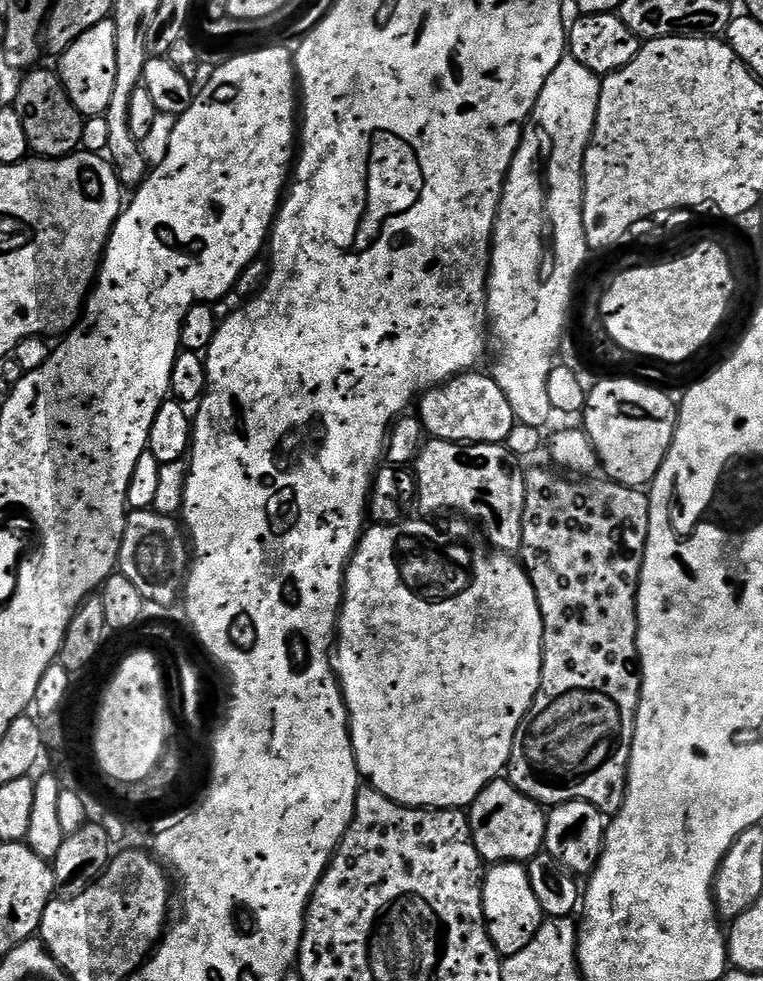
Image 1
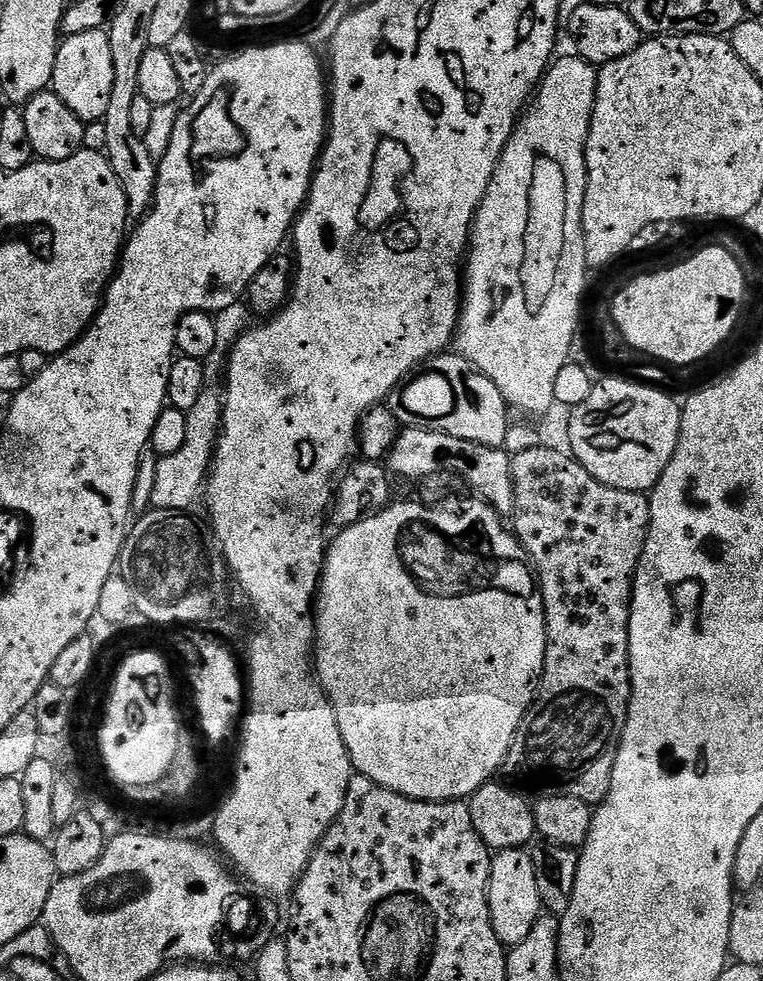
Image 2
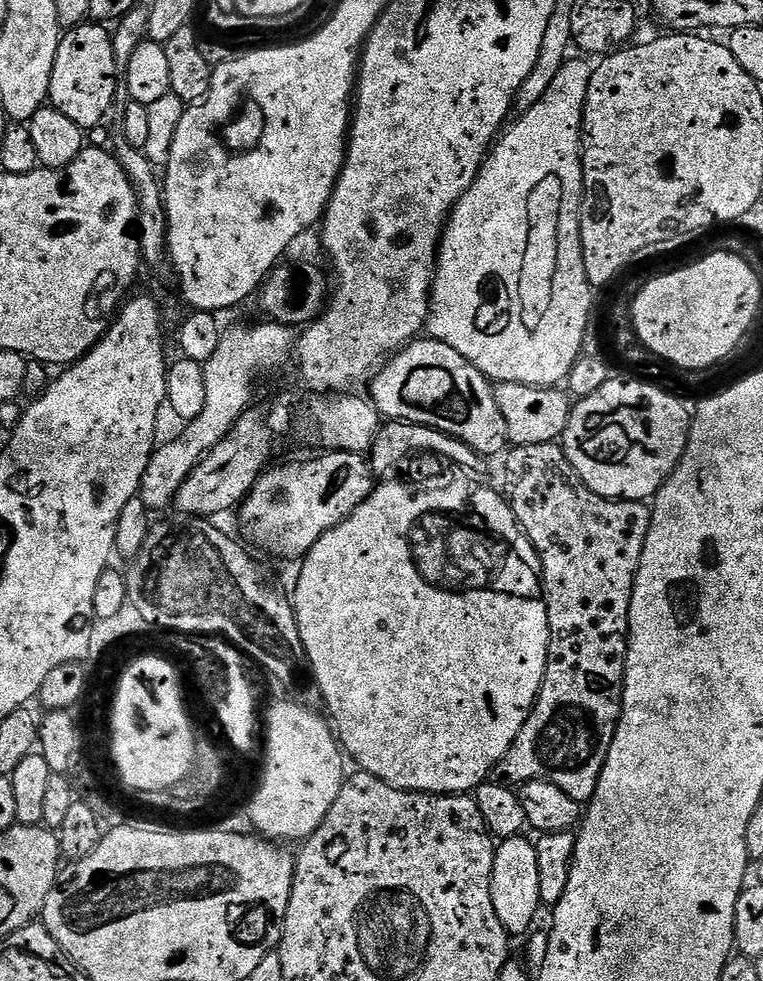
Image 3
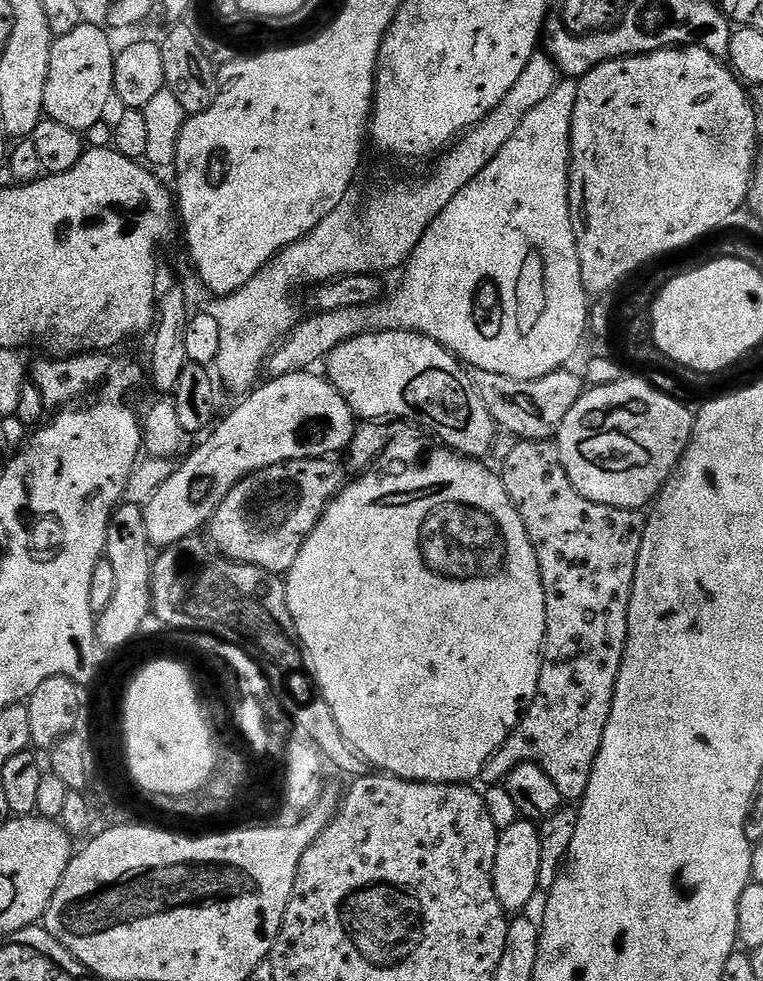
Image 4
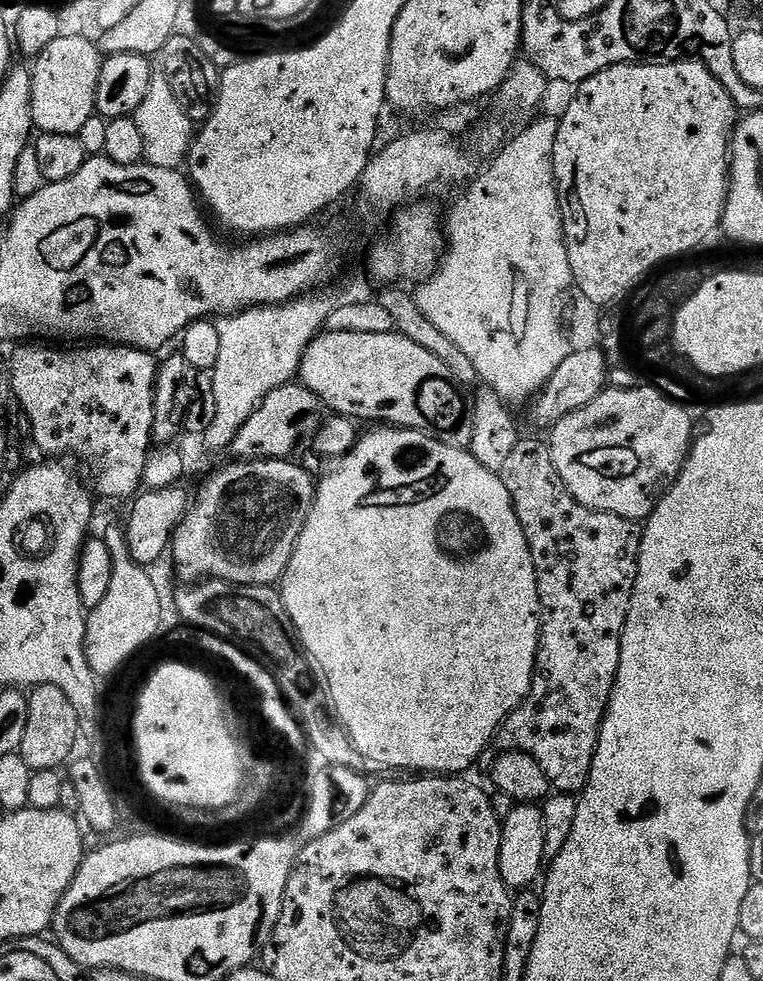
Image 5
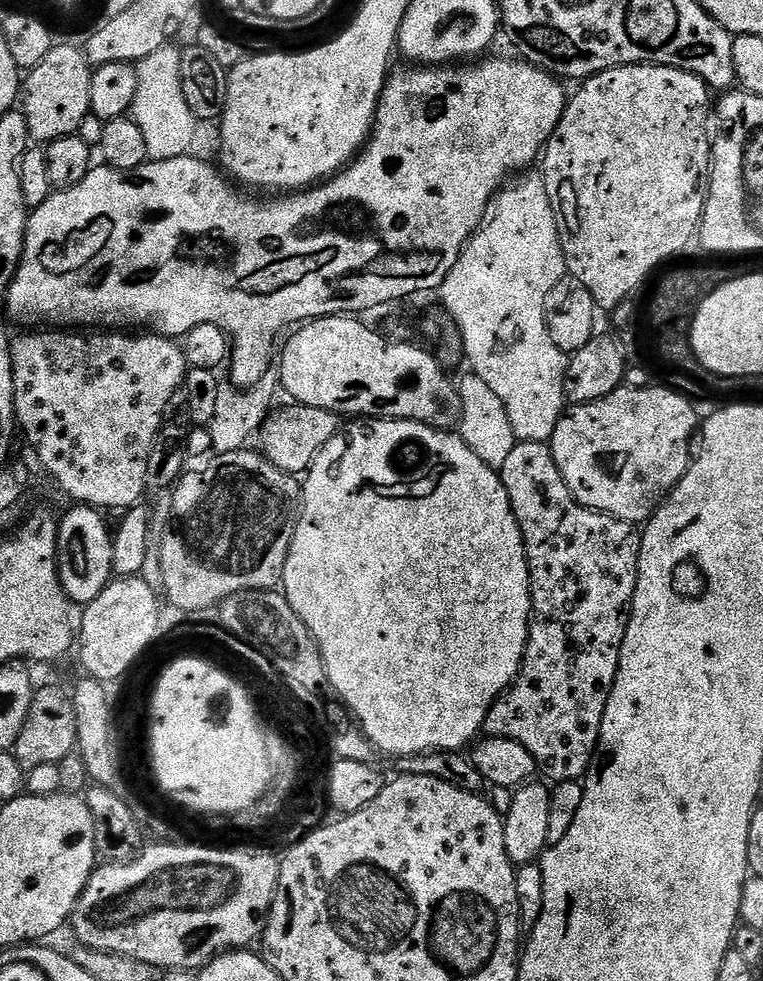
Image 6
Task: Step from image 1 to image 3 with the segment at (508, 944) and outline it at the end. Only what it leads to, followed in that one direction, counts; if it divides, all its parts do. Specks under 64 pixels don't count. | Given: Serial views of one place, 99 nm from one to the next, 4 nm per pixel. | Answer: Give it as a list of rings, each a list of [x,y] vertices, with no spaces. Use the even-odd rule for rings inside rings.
[[[524,834],[509,836],[496,844],[494,870],[490,878],[490,898],[494,902],[494,914],[498,914],[498,922],[502,922],[502,926],[512,938],[520,935],[523,937],[533,927],[531,924],[536,920],[536,911],[541,911],[542,908],[538,890],[536,845],[526,837]]]

